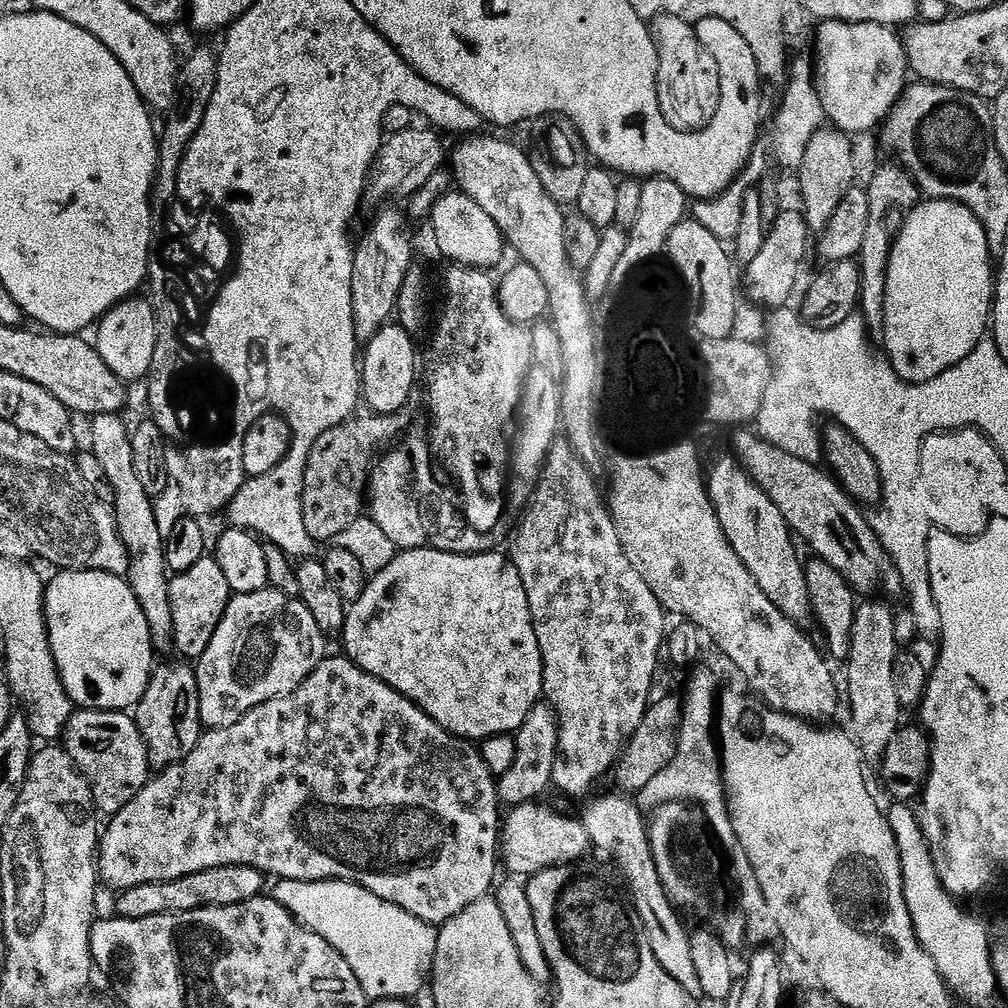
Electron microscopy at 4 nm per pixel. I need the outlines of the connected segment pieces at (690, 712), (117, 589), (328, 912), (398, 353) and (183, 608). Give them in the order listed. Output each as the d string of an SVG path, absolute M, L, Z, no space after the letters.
M716 704L683 705L683 724L673 758L661 768L650 782L644 784L636 797L641 809L655 810L666 804L698 804L704 794L712 794L712 806L720 811L725 807L723 773L719 771L720 750L714 733Z
M60 570L44 589L44 618L48 628L51 663L77 709L116 711L135 709L147 692L154 669L157 649L153 645L150 624L134 590L123 575L114 576L110 570Z
M280 880L277 885L274 893L277 903L284 905L305 928L325 940L337 956L349 961L360 960L360 964L353 968L351 965L350 972L355 983L367 995L369 992L380 1000L400 1000L403 996L418 995L423 988L425 991L432 971L432 959L436 953L437 933L433 925L422 923L406 910L378 898L378 894L351 884L348 880Z
M392 323L367 341L365 348L368 349L362 352L362 400L365 405L369 404L373 413L390 413L407 405L412 400L416 376L418 380L418 352L416 356L413 337L399 323Z
M203 558L190 566L185 572L173 575L168 585L169 606L172 608L173 641L181 644L181 657L198 658L206 650L206 646L218 624L226 614L228 601L234 593L226 582L226 574L222 574L222 566L214 558Z

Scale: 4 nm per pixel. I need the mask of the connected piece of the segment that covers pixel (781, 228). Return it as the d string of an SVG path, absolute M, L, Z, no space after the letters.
M797 211L794 212L784 212L777 215L767 229L766 235L763 240L762 248L759 254L756 255L752 264L750 264L744 270L744 290L749 298L749 300L758 305L746 305L745 308L735 309L734 320L736 316L736 322L732 326L733 332L730 332L731 339L739 340L741 342L750 342L754 344L760 344L764 338L760 335L759 327L750 322L750 315L754 314L756 308L755 306L763 306L766 308L778 308L787 305L791 300L792 292L796 286L798 280L798 274L800 272L800 266L806 256L806 248L808 246L808 239L810 239L810 233L807 228L807 224L804 220L803 215L800 215Z

